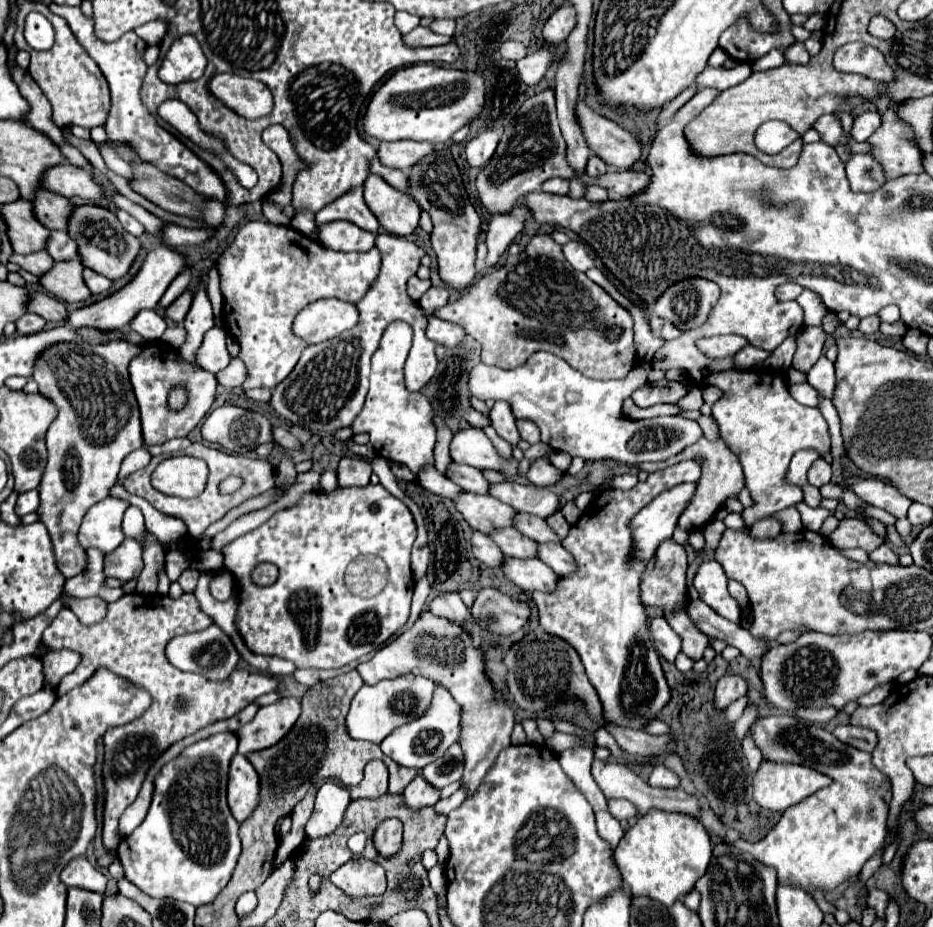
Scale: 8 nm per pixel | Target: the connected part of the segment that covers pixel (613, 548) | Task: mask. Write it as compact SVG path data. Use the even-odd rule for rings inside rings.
M681 461L651 473L645 483L637 483L631 491L597 495L585 515L581 515L581 521L571 525L563 539L563 547L573 555L577 569L569 575L559 575L553 591L533 591L541 627L577 649L589 681L597 689L603 717L609 725L643 729L671 701L671 689L647 629L645 607L639 603L639 577L645 563L629 565L631 537L627 525L651 499L687 479L697 481L693 461ZM599 499L605 501L599 503Z

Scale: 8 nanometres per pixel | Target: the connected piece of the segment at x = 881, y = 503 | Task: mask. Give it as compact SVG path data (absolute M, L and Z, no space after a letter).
M849 475L847 483L851 491L867 501L873 507L881 507L897 517L897 531L901 537L907 537L911 533L911 523L907 521L907 509L911 505L911 499L905 499L891 483L885 483L881 479L851 479Z

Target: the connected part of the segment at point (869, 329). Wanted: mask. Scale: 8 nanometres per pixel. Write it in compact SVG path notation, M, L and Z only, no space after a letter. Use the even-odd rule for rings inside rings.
M869 315L869 317L861 319L861 323L859 323L859 331L863 335L873 335L873 333L877 333L877 329L879 329L879 317L877 315Z

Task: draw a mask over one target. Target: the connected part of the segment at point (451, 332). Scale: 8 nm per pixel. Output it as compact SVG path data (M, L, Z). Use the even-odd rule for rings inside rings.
M433 317L433 319L429 319L429 325L427 325L427 337L431 341L435 341L437 345L455 347L465 339L465 331L461 331L461 327L457 327L455 323Z

